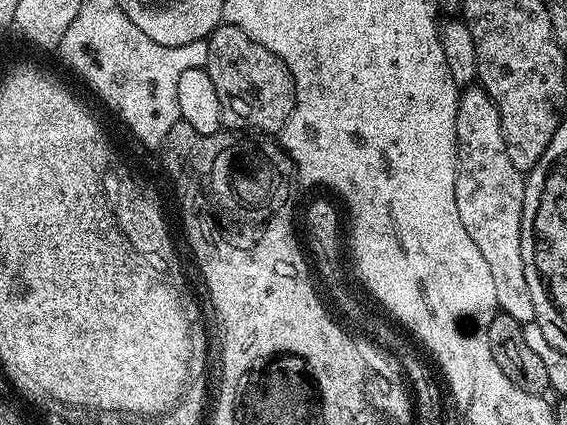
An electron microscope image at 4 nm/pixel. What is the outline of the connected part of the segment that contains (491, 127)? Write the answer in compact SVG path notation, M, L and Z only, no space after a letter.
M467 85L462 88L455 128L459 146L455 196L461 225L465 225L465 233L469 233L473 245L481 249L481 257L485 257L489 264L499 311L521 324L534 323L533 297L529 297L529 285L525 285L525 261L521 261L525 175L513 169L513 161L509 161L499 111L484 87Z

